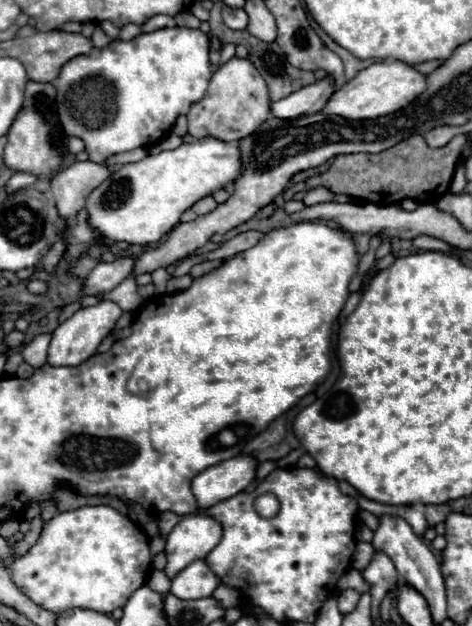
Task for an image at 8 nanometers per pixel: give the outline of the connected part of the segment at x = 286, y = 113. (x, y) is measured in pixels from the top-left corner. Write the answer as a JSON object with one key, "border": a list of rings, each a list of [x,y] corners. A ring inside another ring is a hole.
{"border":[[[327,75],[325,79],[317,79],[315,83],[291,93],[289,97],[275,101],[275,117],[297,119],[301,115],[319,113],[333,93],[335,93],[333,75]]]}

